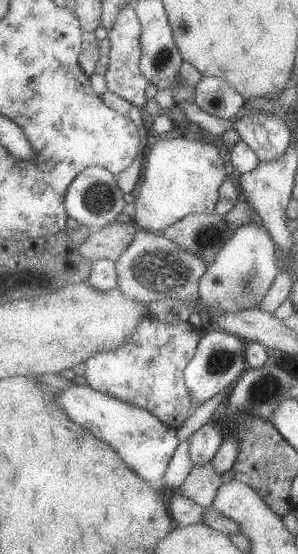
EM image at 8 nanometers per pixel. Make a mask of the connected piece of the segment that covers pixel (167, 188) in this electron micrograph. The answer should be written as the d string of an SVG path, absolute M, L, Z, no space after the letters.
M189 136L160 139L150 147L146 157L143 179L135 194L133 221L137 226L143 230L163 233L189 214L207 214L215 211L221 199L219 187L229 179L231 169L228 158L219 147L219 141Z

